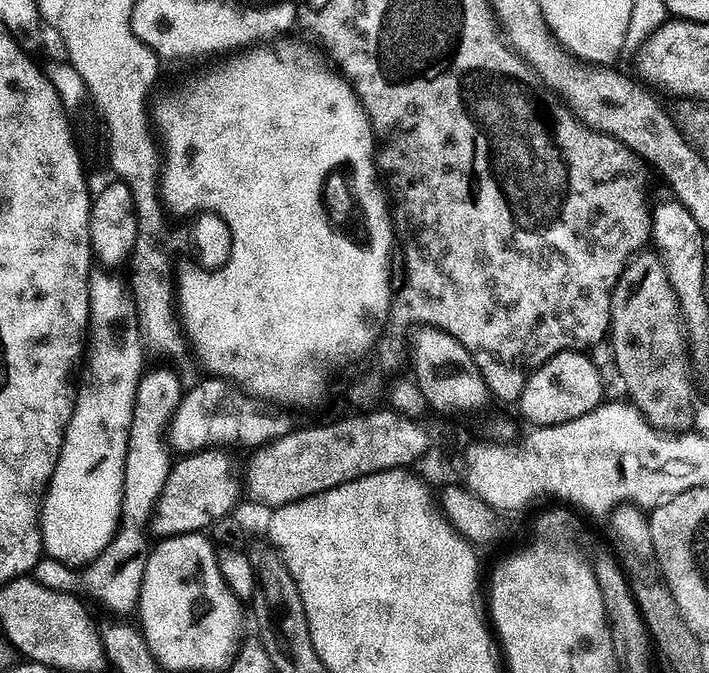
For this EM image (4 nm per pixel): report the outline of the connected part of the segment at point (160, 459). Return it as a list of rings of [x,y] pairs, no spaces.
[[[168,370],[145,371],[138,382],[124,467],[122,516],[127,523],[116,533],[106,550],[102,550],[102,554],[98,554],[98,558],[86,568],[86,572],[92,575],[97,590],[104,592],[104,604],[112,612],[128,612],[131,608],[133,611],[140,602],[142,578],[146,574],[150,551],[146,529],[174,463],[166,443],[166,427],[180,404],[181,395],[182,387],[180,388],[175,376]]]

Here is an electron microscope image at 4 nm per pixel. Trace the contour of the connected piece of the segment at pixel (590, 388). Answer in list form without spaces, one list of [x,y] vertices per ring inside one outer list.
[[[580,350],[559,352],[531,372],[518,401],[529,425],[541,428],[570,422],[570,418],[578,418],[602,403],[605,399],[602,380],[595,362],[588,356],[591,355]]]

